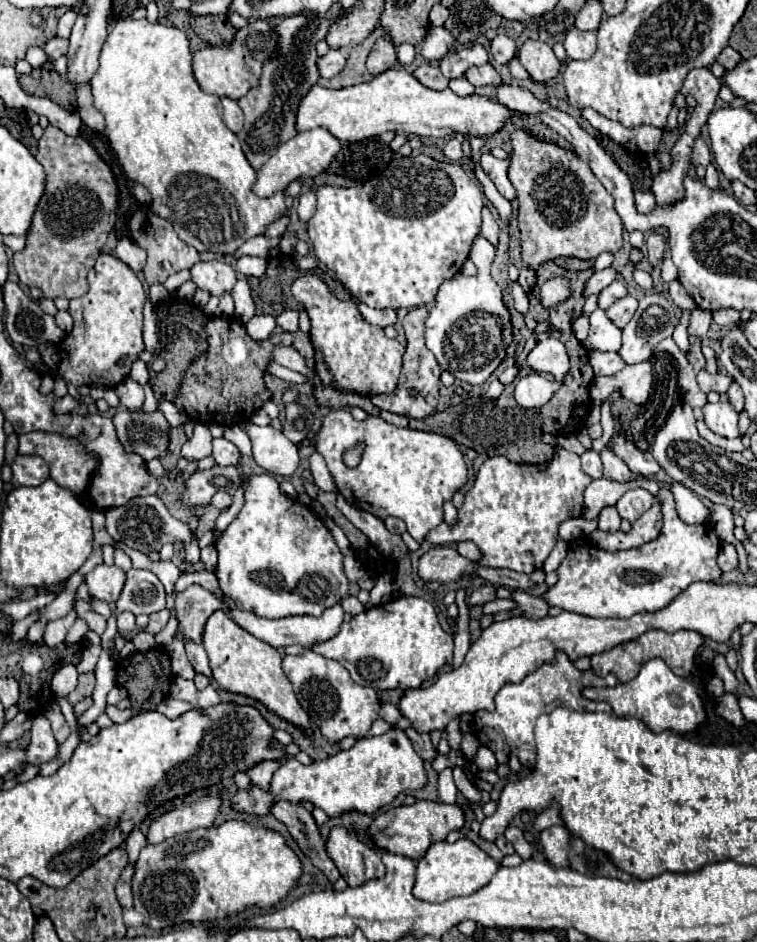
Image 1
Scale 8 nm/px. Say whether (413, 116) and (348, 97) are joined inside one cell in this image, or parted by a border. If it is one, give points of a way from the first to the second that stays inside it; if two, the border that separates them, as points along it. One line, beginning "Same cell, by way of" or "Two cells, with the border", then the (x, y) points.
Same cell, by way of (381, 103)

